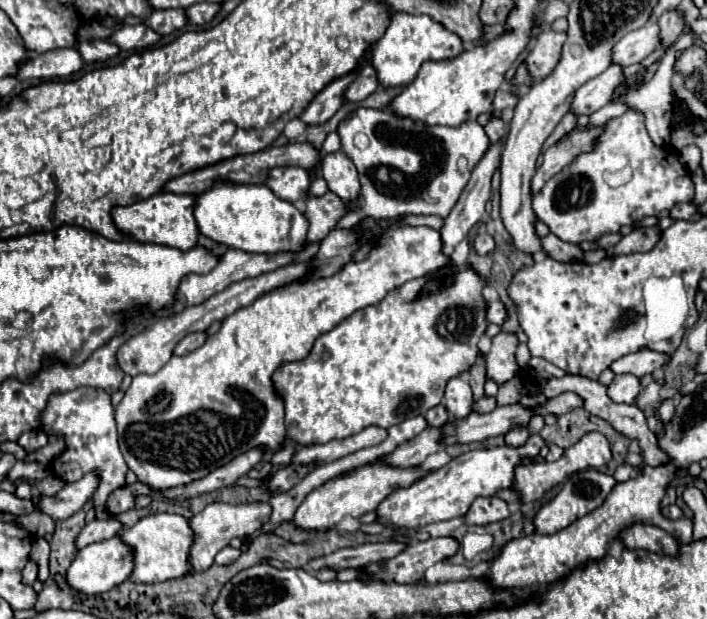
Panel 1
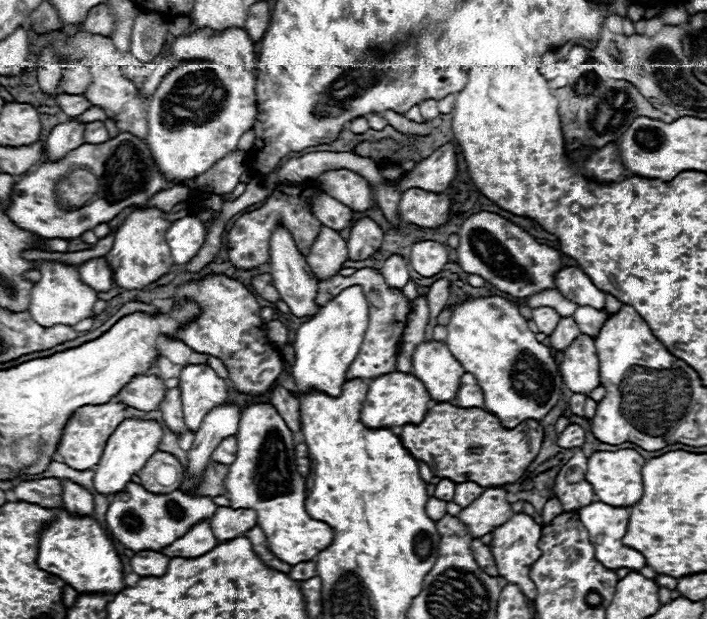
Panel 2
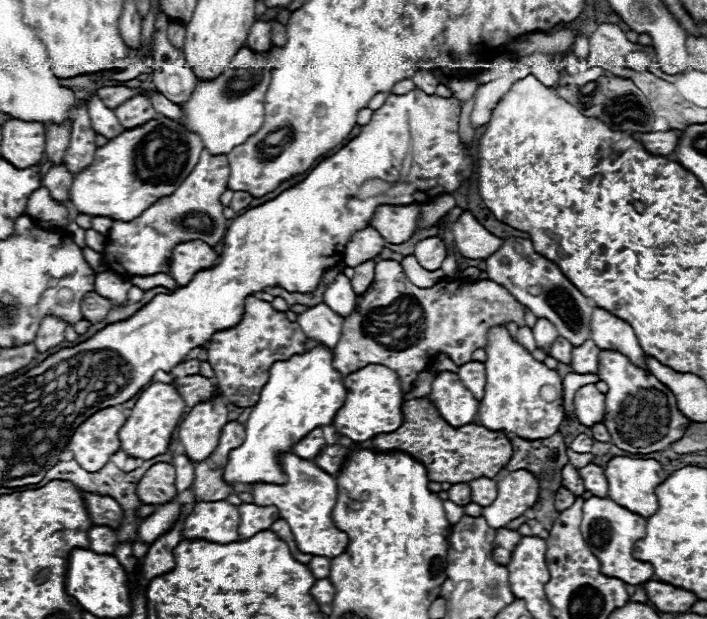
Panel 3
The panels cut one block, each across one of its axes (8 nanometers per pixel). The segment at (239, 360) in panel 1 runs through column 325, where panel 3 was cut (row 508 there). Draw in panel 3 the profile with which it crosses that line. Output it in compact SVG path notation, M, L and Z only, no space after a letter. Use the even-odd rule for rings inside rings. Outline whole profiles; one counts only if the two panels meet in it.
M286 454L282 458L282 468L288 474L286 484L256 484L252 488L254 504L258 506L276 506L280 512L280 518L284 518L292 530L292 536L298 544L298 548L304 554L314 554L314 556L326 556L334 558L340 556L350 538L346 532L338 530L332 522L332 508L336 504L336 478L318 468L312 460L302 460L296 454Z

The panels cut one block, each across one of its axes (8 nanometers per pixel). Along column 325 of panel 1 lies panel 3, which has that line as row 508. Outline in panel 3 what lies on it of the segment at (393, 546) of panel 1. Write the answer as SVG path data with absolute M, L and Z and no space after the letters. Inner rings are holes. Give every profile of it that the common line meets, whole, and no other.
M564 486L556 492L556 510L558 512L562 512L562 510L566 510L566 508L570 508L572 504L574 504L574 494L570 492L570 490L566 490Z

